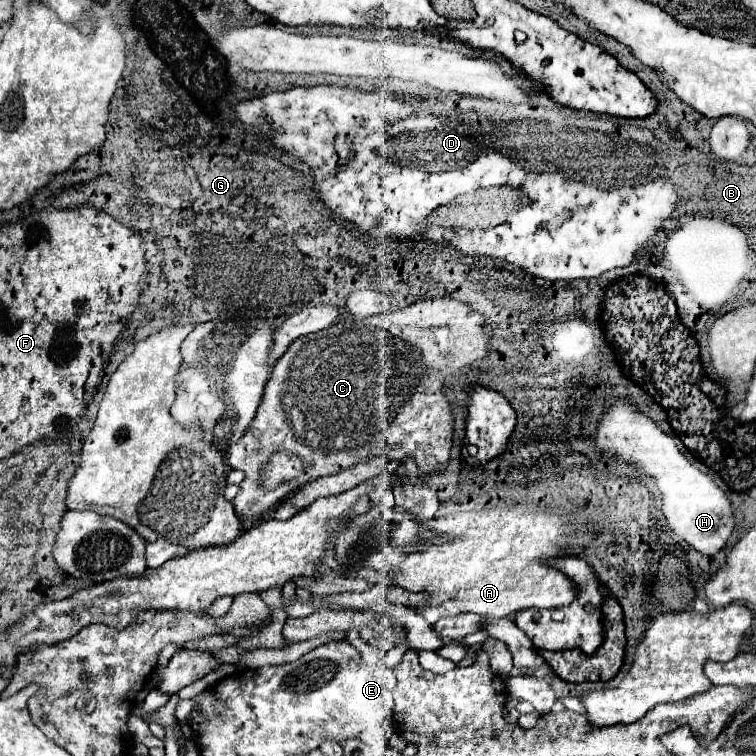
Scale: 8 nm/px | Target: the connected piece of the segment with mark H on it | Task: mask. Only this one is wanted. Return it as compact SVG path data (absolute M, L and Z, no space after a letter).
M621 400L609 404L609 410L601 418L595 432L595 440L601 450L615 454L621 460L635 462L649 476L655 478L663 494L663 514L669 526L683 540L687 540L695 550L705 556L715 556L723 550L735 526L731 500L707 474L691 466L691 462L677 450L675 438L663 434L655 422L651 422L635 406Z

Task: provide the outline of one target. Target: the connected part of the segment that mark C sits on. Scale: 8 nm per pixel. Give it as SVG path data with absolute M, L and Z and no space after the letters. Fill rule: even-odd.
M455 298L419 300L405 310L377 314L365 320L339 320L325 330L297 338L275 362L249 430L227 450L229 466L245 472L245 480L239 484L239 492L233 498L235 514L257 520L263 512L291 494L291 490L297 490L321 476L347 470L373 456L387 456L395 460L413 456L421 472L445 470L453 448L455 422L453 408L443 386L449 382L449 376L487 358L489 352L493 350L489 346L489 334L485 332L485 316ZM273 450L293 450L293 454L301 454L301 458L305 458L305 474L285 486L279 486L273 494L261 494L261 490L257 490L257 470L261 470L261 462L265 462Z

